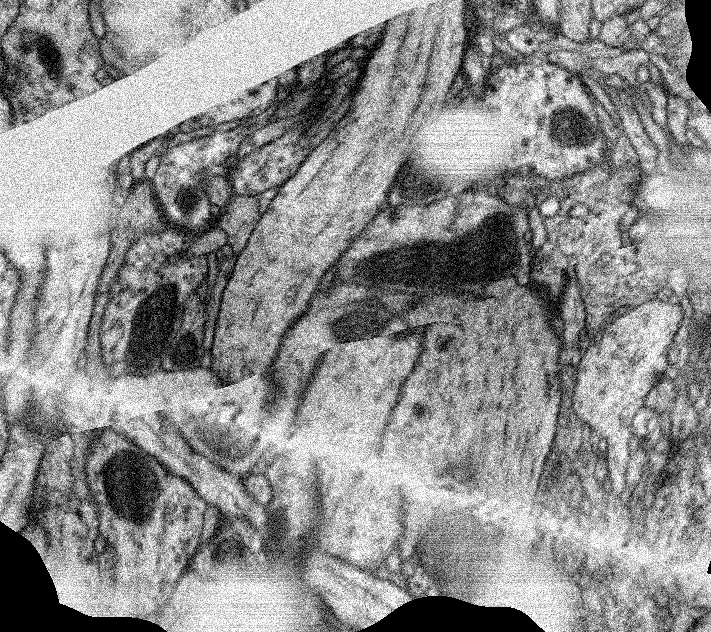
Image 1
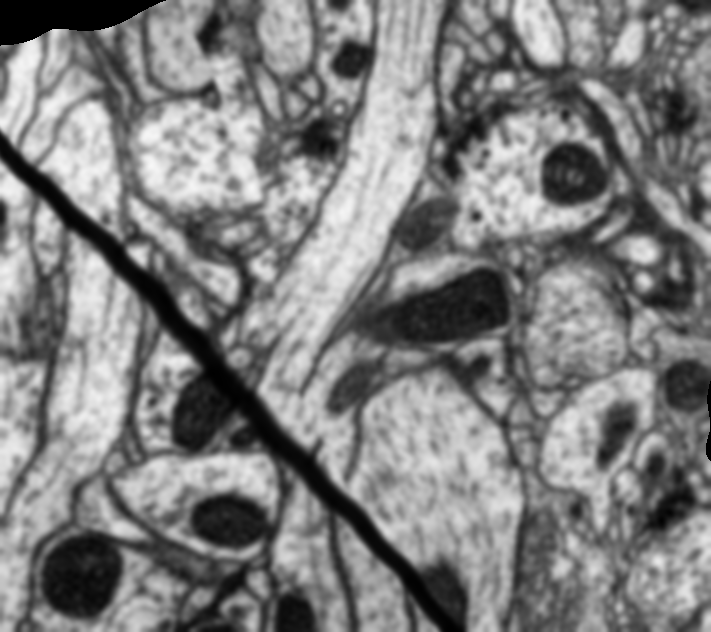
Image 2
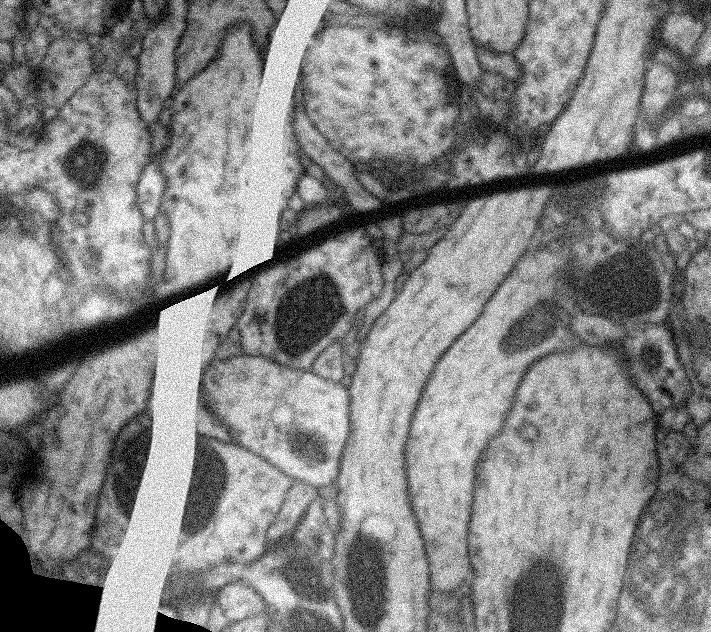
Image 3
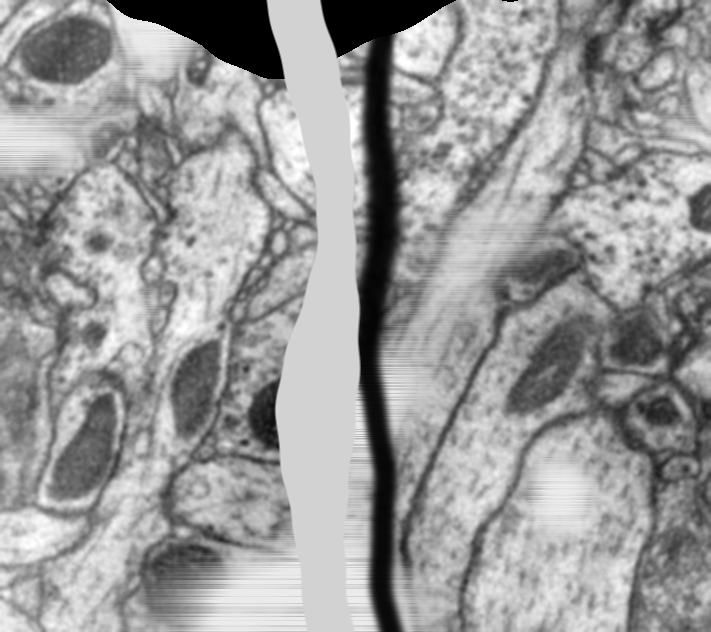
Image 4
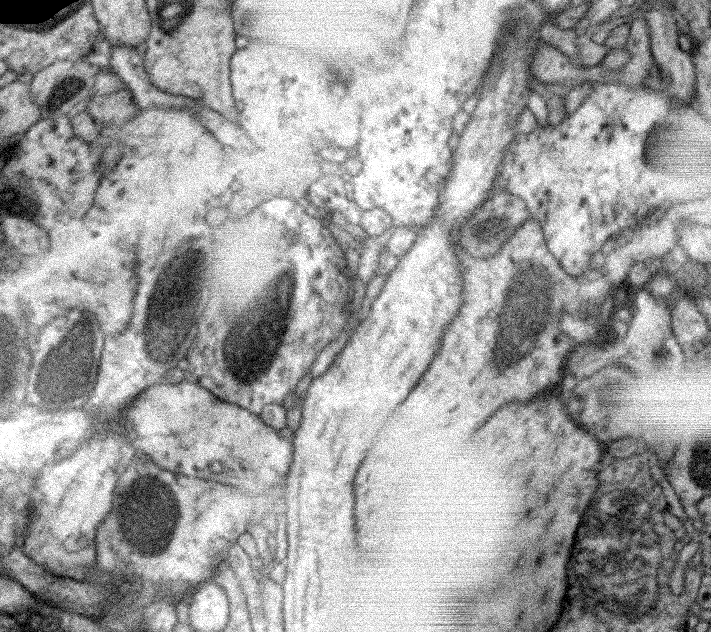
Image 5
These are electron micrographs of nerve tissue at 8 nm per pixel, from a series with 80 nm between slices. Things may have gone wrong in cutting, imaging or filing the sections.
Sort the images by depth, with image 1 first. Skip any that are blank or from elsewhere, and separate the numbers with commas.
1, 2, 3, 4, 5

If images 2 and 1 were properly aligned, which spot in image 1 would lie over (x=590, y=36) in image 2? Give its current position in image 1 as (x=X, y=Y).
(x=582, y=14)

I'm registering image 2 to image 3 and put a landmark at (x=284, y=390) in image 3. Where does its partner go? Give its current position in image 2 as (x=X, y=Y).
(x=192, y=476)

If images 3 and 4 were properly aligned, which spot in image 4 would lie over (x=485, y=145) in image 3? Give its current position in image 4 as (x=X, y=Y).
(x=404, y=178)

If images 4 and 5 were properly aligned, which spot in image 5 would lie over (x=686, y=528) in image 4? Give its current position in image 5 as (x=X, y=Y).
(x=637, y=494)

